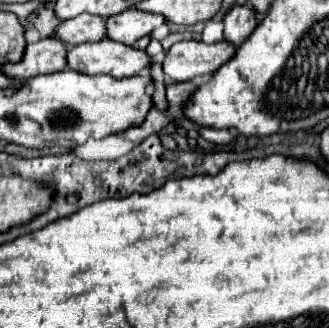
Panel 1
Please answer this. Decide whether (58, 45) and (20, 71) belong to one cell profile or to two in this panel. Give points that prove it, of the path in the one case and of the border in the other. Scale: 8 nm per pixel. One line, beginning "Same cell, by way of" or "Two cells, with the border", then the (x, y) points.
Same cell, by way of (32, 51), (27, 74), (21, 72)

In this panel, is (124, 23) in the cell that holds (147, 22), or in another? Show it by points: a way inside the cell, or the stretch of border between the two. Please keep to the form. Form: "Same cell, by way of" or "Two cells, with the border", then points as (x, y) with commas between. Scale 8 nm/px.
Same cell, by way of (147, 27)

